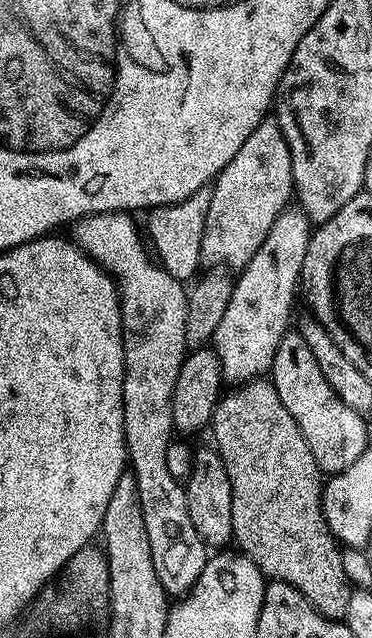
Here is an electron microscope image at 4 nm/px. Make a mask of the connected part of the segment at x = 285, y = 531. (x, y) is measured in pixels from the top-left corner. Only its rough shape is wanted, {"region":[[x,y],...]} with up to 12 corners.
{"region":[[268,377],[217,403],[236,549],[323,617],[354,591]]}

